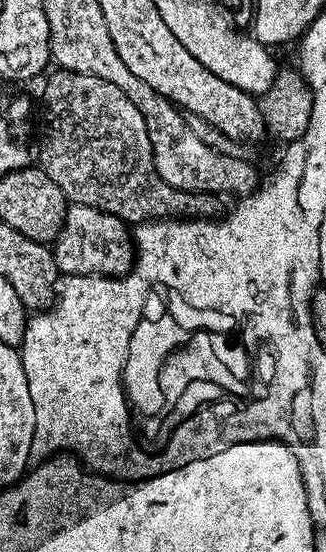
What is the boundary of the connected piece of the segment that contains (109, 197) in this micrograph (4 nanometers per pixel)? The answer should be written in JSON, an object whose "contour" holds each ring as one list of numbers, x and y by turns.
{"contour":[[56,68,44,78,39,115,43,119,39,125,38,166,68,199,70,204,83,204,113,215,128,225,138,225,155,219,167,218,212,218,220,211,220,199,210,192,177,190,163,181,156,171,153,161,152,142,141,111,133,101,129,101,117,85,105,81,95,74]]}

